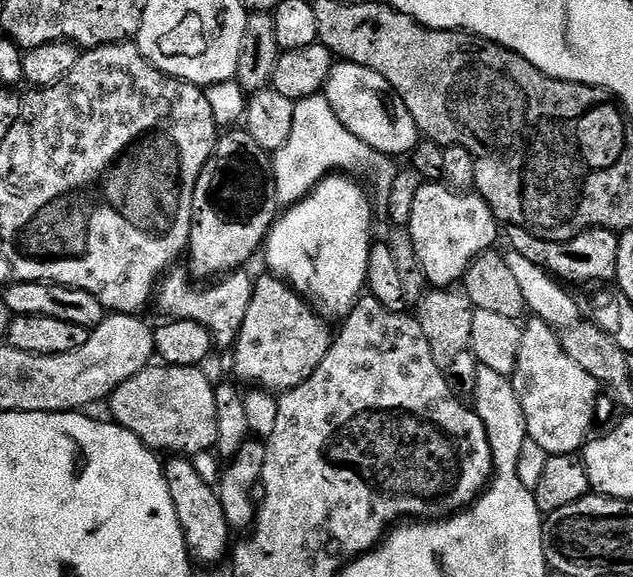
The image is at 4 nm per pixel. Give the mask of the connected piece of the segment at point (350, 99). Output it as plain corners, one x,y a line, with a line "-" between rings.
339,60
326,81
324,96
332,111
336,111
336,119
340,119
340,123
344,123
344,127
348,127
348,131
352,131
356,139
372,147
375,153
398,159
401,153
410,155
418,148
420,134
416,119
412,119
408,107
404,107
404,99
394,93
394,88
388,83
388,79
384,79
384,75
376,75
376,71
368,71
368,67
360,67
351,61

